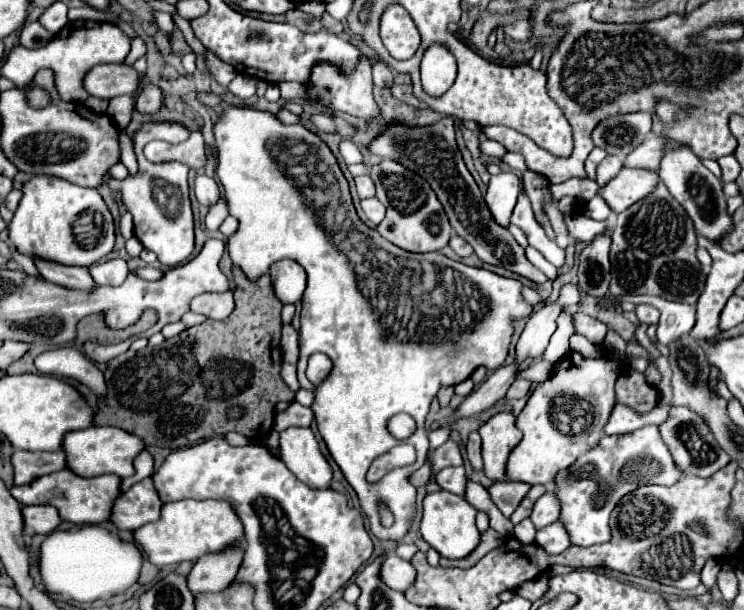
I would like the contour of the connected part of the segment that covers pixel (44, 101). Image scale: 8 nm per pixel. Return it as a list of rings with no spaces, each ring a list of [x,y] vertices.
[[[35,87],[27,92],[28,104],[34,108],[43,108],[50,102],[50,96],[45,90]]]

